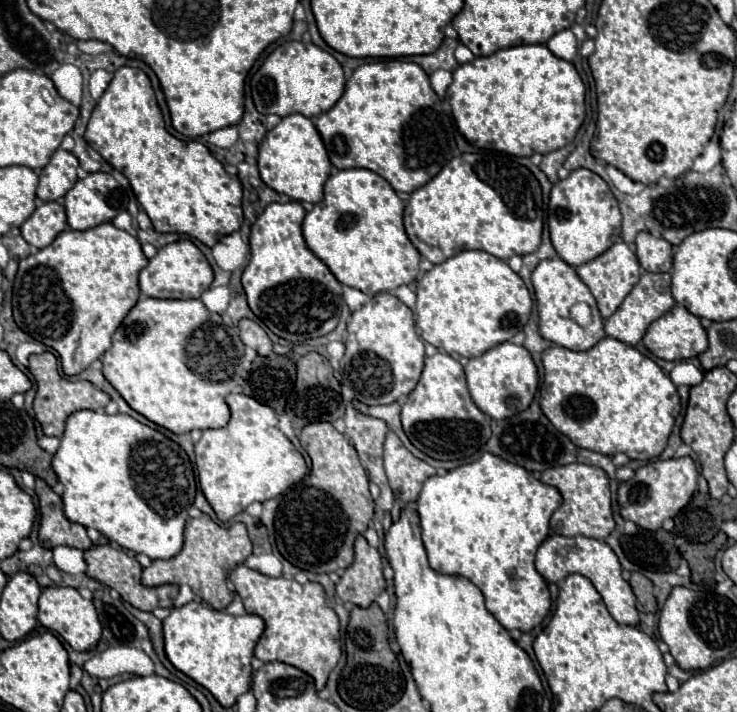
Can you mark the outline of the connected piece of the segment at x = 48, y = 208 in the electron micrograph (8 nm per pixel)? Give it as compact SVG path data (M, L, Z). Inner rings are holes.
M48 201L40 203L34 209L34 213L26 219L26 223L22 225L22 237L30 245L42 249L48 247L64 229L66 229L64 205L58 201Z

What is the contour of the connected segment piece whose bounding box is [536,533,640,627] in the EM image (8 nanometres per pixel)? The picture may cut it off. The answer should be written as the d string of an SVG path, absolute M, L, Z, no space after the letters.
M550 535L546 537L546 541L538 547L536 553L536 569L550 581L550 583L560 583L564 581L568 575L572 573L580 573L584 577L588 577L596 591L602 595L610 615L624 625L632 625L638 627L640 623L640 613L636 609L636 597L632 593L632 587L628 585L628 581L622 579L622 567L620 561L616 557L616 553L608 547L606 541L598 541L598 539L588 539L588 537L562 537L562 535Z

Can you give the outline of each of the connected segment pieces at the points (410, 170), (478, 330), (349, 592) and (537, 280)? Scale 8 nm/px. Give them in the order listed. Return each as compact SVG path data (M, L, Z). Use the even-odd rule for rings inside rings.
M380 59L360 65L338 103L316 117L316 129L338 169L362 167L384 177L394 191L412 193L454 157L456 125L442 109L424 69L412 61Z
M460 251L418 279L416 323L422 339L440 351L478 357L520 333L532 313L532 297L506 261L486 251Z
M362 535L356 537L354 551L354 563L342 573L342 579L336 585L336 595L344 603L366 607L386 589L382 573L384 565L378 549L370 547Z
M560 257L544 259L532 271L532 285L534 285L534 293L536 293L536 301L538 301L540 335L544 339L548 339L548 341L552 341L552 343L556 343L560 347L572 349L572 351L586 351L586 349L592 349L606 335L604 333L604 319L600 317L600 311L596 307L596 299L592 297L586 283L576 275L572 265L568 265ZM574 303L588 303L592 307L592 315L594 315L592 325L582 327L572 319L570 307Z

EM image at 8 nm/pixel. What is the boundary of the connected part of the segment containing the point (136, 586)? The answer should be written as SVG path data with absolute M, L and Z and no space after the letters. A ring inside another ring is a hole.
M96 545L88 551L84 551L84 559L88 563L86 575L92 579L98 579L106 585L110 585L112 589L116 589L124 601L128 601L132 607L138 607L142 611L154 611L156 607L172 607L174 599L178 595L178 585L160 585L160 587L144 587L140 581L142 575L142 567L136 561L134 555L128 555L122 549L114 549L110 545Z

